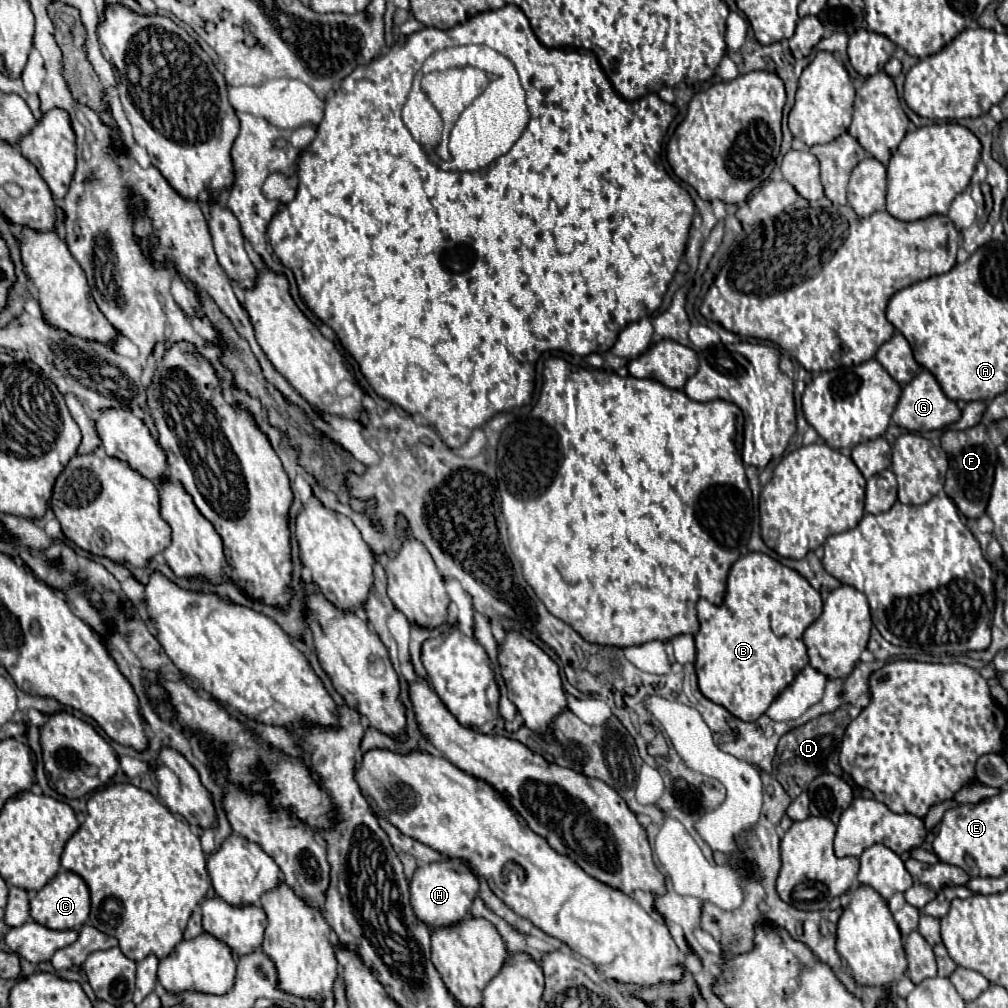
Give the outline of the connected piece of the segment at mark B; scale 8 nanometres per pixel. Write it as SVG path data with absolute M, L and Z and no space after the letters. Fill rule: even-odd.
M749 552L741 556L729 570L723 604L715 606L703 600L697 602L701 628L695 634L695 670L703 696L715 704L725 706L733 716L745 722L755 722L761 714L765 714L769 704L785 690L785 686L795 680L803 666L809 664L803 632L821 616L821 610L823 602L819 592L797 570L791 570L761 552Z

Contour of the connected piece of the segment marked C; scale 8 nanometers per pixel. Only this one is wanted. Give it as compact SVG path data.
M61 870L55 878L51 878L39 892L31 896L31 916L35 922L51 928L51 930L71 930L85 924L89 918L89 888L85 880L69 870Z

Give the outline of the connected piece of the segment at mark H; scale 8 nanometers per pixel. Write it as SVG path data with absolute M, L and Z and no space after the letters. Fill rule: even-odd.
M443 858L439 862L431 862L419 866L411 878L411 906L419 920L429 926L447 926L455 924L467 916L475 896L479 890L479 878L469 868L467 862L457 858Z

